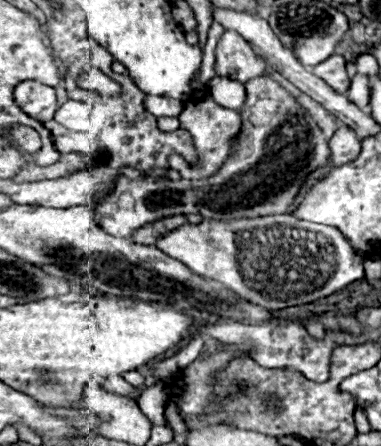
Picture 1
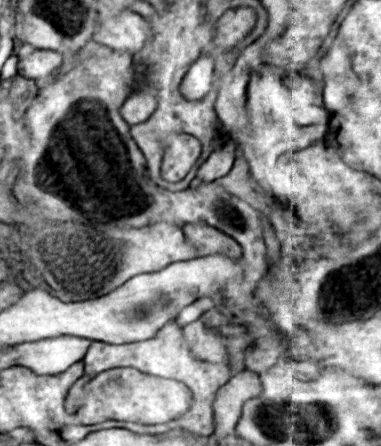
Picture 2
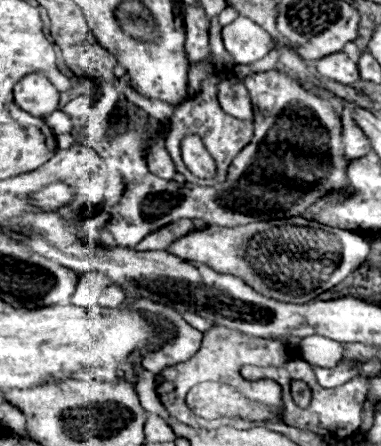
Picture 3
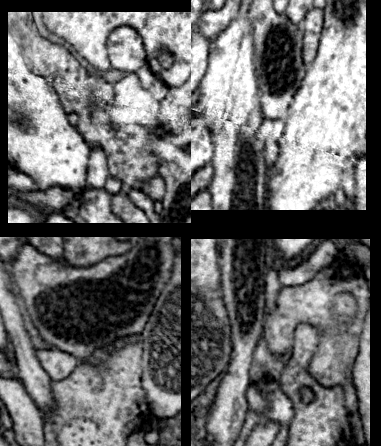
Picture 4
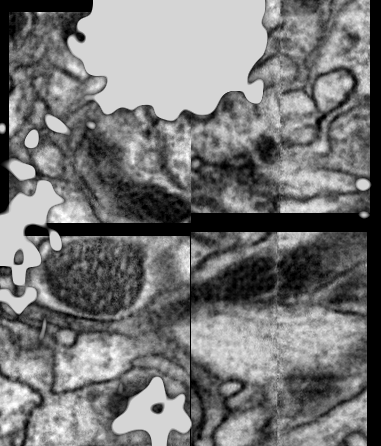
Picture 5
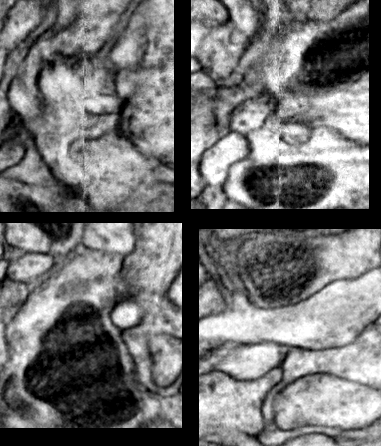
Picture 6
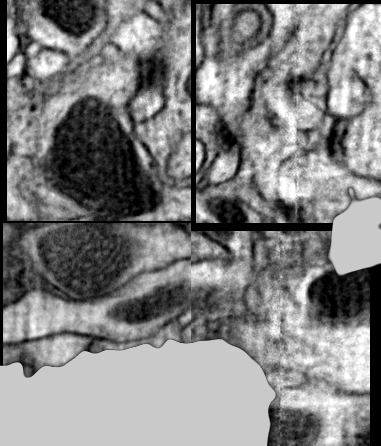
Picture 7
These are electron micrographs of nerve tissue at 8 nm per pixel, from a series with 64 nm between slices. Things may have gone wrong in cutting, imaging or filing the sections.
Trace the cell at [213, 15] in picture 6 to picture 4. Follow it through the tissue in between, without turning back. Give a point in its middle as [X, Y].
[202, 178]

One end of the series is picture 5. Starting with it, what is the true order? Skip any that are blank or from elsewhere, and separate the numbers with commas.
5, 1, 4, 3, 7, 2, 6

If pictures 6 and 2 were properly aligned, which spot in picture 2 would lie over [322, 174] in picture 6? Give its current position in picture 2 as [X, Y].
[335, 412]

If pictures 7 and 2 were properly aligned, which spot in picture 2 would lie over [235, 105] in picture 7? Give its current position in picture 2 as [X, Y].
[230, 101]

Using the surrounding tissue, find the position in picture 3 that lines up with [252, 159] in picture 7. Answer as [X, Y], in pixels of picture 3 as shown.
[133, 155]

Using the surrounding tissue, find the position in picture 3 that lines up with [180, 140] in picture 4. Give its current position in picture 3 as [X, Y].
[106, 177]

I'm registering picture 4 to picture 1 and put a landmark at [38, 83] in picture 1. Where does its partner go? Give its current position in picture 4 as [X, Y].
[111, 47]

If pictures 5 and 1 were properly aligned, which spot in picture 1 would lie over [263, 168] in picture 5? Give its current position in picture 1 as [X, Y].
[105, 178]

